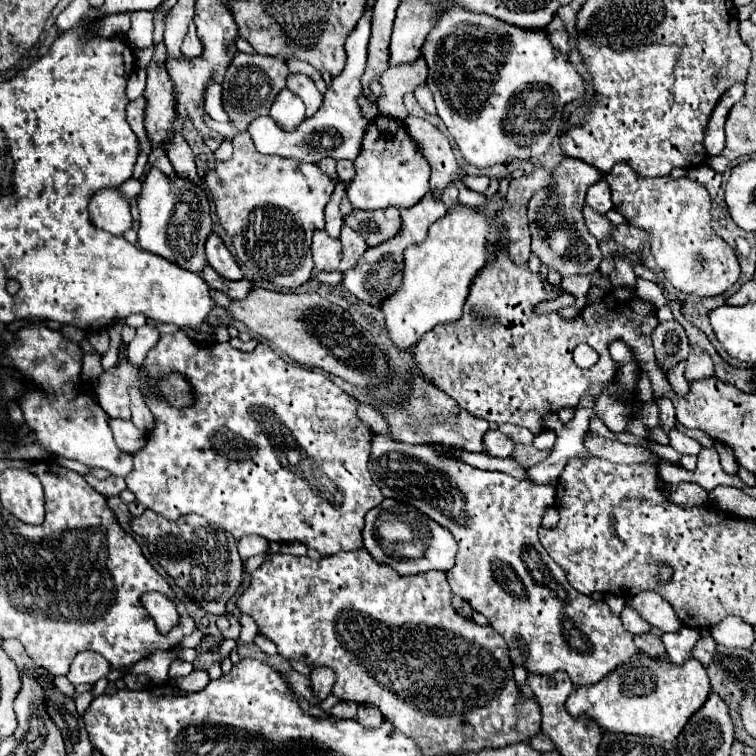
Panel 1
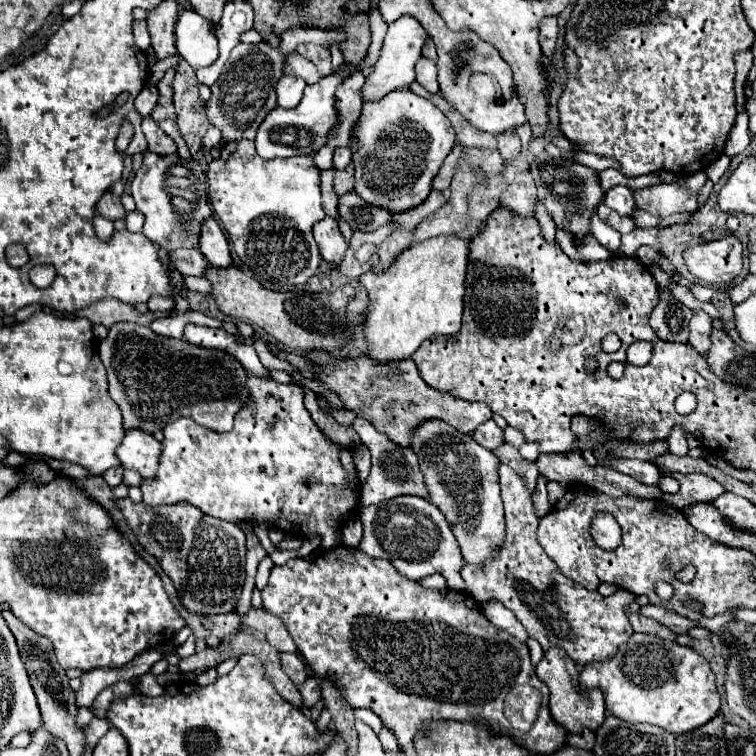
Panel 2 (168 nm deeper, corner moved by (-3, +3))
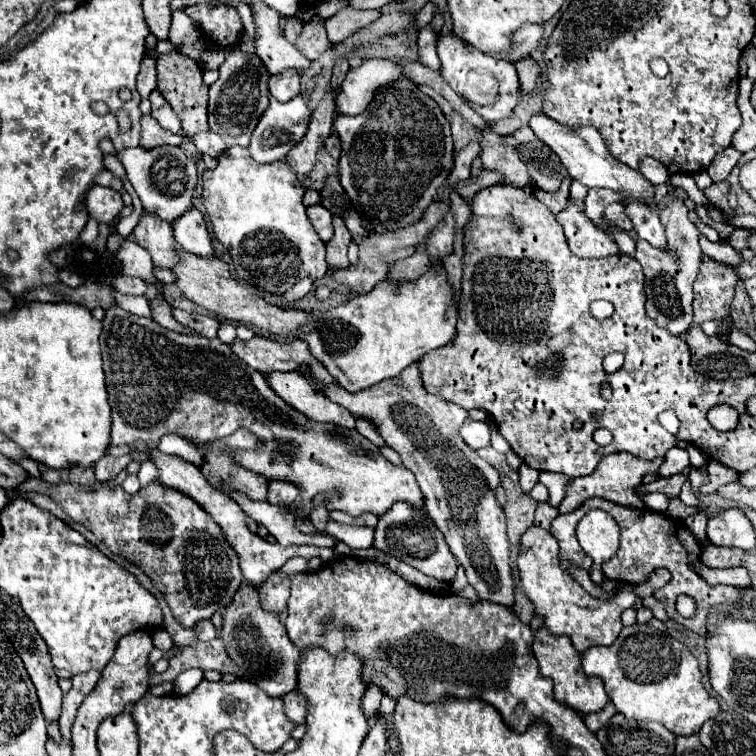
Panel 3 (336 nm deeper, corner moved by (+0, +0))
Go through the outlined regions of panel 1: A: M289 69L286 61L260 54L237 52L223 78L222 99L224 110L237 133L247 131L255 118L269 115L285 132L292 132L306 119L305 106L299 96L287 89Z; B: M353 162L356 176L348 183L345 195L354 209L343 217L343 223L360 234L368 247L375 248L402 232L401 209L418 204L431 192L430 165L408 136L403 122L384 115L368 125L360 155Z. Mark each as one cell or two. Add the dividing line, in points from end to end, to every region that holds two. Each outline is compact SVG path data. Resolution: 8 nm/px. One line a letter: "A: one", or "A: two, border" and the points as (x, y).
A: two, border (286, 89), (283, 89), (273, 99), (269, 107), (269, 114)
B: two, border (400, 209), (397, 206), (391, 206), (378, 209), (353, 210)

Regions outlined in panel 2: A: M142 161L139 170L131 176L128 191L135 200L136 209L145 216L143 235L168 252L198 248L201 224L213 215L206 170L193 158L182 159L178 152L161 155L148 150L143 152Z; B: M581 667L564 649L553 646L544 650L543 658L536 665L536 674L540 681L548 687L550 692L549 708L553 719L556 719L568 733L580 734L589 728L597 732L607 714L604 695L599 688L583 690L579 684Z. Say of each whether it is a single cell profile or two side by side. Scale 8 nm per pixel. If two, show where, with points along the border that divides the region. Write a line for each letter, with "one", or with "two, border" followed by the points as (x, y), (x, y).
A: one
B: one

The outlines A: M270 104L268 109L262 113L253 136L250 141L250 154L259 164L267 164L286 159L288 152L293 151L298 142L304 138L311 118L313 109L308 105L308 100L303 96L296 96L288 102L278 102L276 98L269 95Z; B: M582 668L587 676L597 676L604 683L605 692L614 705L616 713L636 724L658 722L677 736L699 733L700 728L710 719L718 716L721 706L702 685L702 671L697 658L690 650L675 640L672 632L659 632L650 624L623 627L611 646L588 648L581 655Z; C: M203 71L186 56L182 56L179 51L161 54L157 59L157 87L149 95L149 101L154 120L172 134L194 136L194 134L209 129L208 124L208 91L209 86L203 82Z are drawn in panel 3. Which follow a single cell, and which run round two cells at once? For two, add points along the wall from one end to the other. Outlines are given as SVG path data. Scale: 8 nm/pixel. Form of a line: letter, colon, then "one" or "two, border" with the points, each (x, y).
A: one
B: one
C: two, border (157, 86), (157, 90), (163, 99), (178, 117), (181, 132)

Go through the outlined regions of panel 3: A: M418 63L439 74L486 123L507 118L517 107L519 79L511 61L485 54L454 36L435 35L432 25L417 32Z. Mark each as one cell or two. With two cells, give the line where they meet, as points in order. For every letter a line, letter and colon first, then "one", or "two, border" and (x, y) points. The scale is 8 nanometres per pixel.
A: two, border (437, 36), (435, 51), (439, 60), (439, 70)

